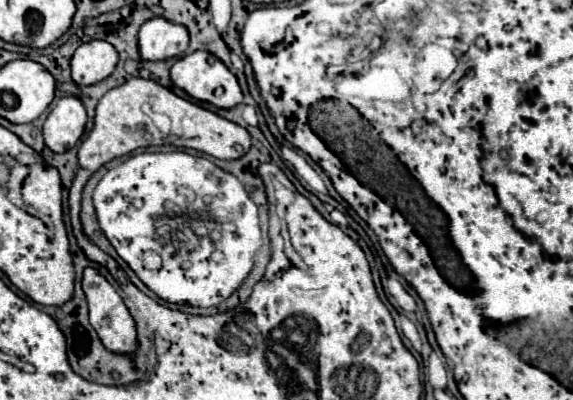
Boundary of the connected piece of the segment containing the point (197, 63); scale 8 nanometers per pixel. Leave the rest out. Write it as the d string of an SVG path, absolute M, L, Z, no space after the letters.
M194 51L194 53L188 53L186 57L178 59L170 69L170 77L172 77L174 85L180 87L182 91L186 91L190 97L194 97L198 101L206 101L214 107L232 109L238 103L242 103L242 91L240 91L236 75L218 57L210 55L208 51Z

